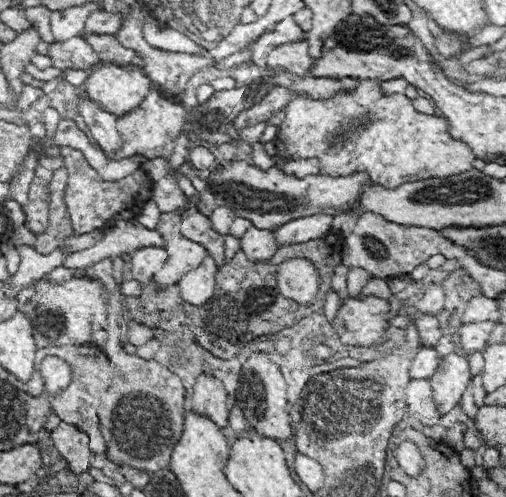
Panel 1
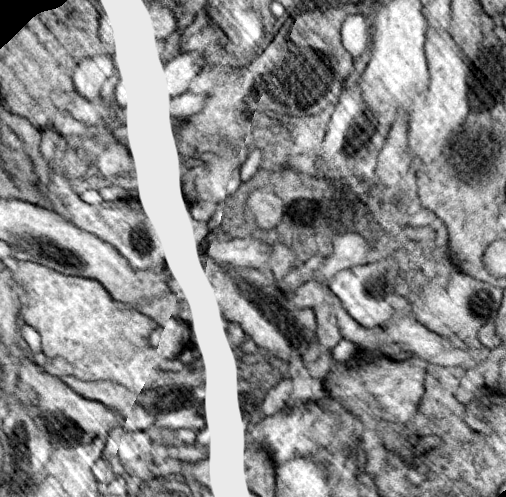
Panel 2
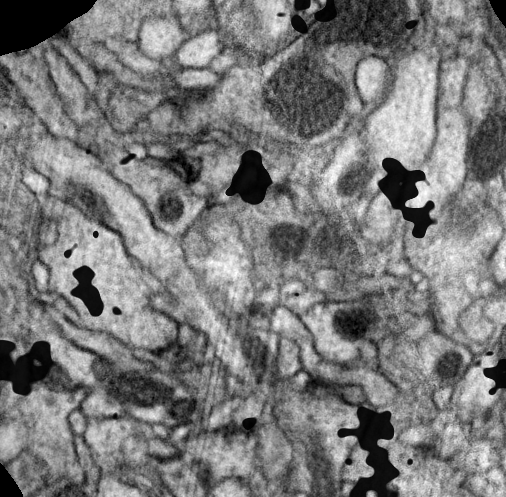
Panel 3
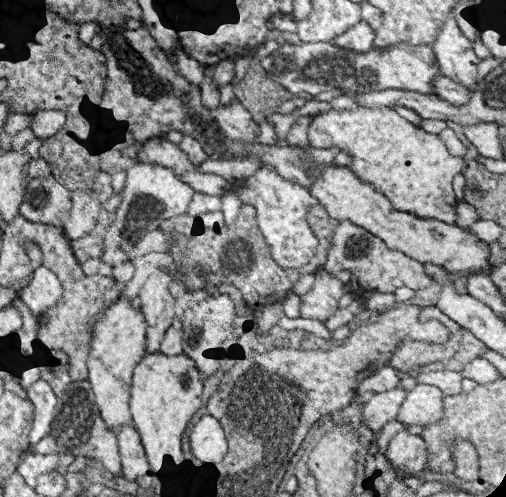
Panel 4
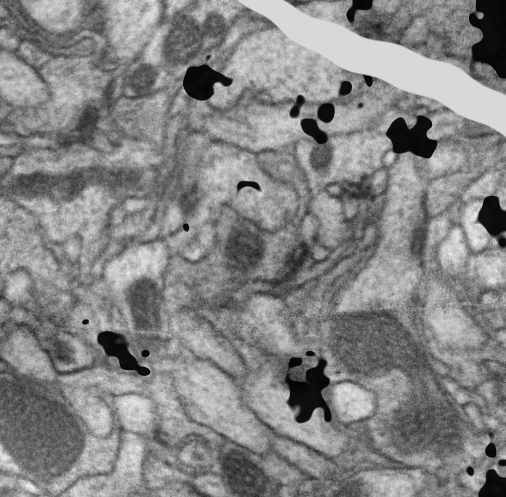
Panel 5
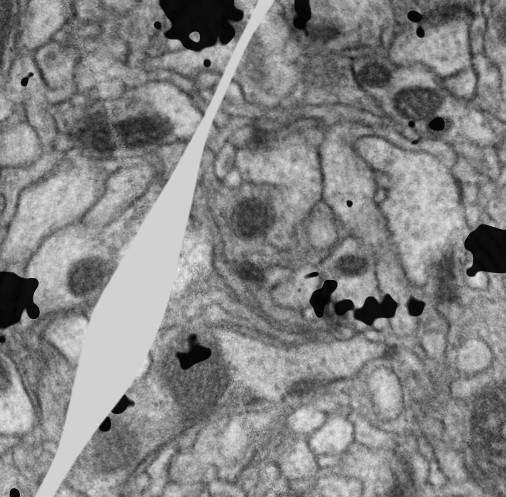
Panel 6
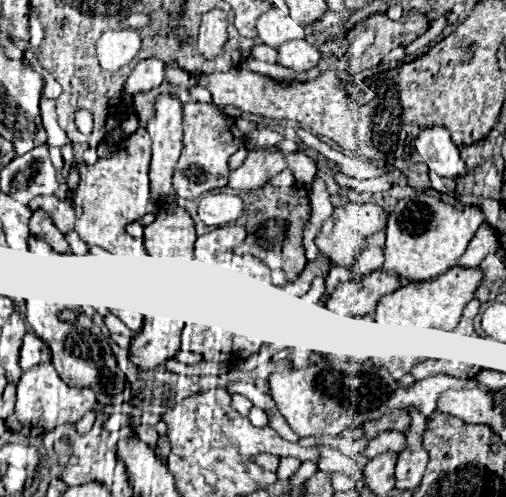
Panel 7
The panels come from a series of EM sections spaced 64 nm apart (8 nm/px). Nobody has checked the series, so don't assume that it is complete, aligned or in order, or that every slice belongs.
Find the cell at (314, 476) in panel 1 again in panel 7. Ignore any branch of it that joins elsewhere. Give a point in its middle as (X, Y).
(434, 152)

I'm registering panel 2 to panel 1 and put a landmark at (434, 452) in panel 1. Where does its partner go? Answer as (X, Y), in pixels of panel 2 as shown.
(228, 20)

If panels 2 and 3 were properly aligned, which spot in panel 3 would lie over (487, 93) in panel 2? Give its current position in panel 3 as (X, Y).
(488, 160)

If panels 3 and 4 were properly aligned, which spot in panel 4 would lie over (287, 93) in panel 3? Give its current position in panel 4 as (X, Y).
(284, 399)

